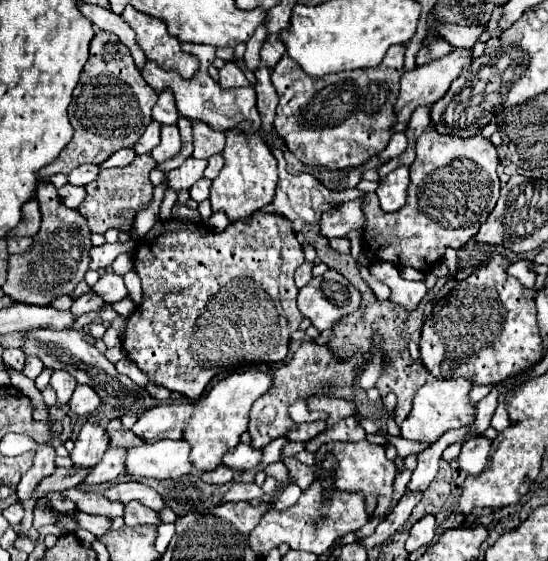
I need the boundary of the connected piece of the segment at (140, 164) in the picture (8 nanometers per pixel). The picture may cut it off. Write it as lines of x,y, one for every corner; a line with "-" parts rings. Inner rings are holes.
150,154
136,156
132,164
124,168
112,168
112,170
100,170
98,178
86,186
86,200
80,204
78,210
88,220
88,226
96,234
104,234
108,228
118,228
120,232
130,232
134,218
138,212
142,212
152,202
152,182
148,178
150,170
156,166
154,158

